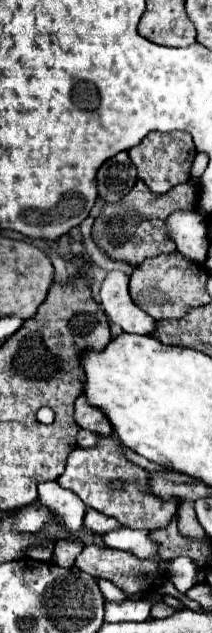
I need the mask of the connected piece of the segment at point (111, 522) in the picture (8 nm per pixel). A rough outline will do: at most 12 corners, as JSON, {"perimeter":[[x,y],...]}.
{"perimeter":[[88,510],[84,526],[92,532],[122,528],[116,518],[98,510]]}

